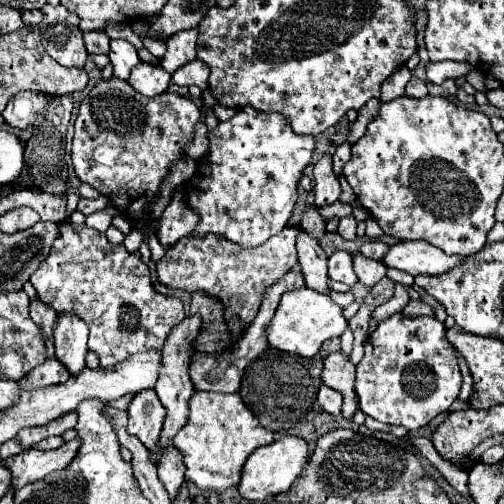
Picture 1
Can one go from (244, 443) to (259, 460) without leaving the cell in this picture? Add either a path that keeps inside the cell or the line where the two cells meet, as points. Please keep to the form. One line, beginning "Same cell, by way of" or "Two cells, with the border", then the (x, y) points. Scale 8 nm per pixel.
Two cells, with the border (237, 485), (241, 479), (241, 470), (247, 458), (257, 448), (272, 444), (274, 441)

